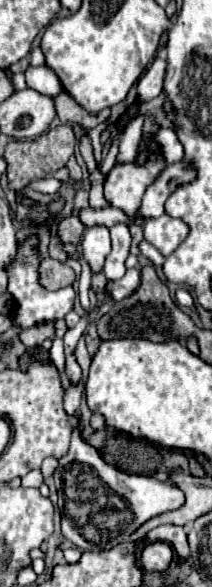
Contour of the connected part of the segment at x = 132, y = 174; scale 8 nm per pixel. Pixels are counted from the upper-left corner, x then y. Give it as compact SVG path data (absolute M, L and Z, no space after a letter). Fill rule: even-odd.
M144 134L144 136L140 138L140 144L138 144L138 146L140 146L140 148L138 148L136 158L134 158L132 162L126 162L126 164L114 164L112 170L110 170L110 174L106 176L106 182L104 182L104 198L106 198L112 206L124 210L126 214L134 214L134 212L138 210L146 188L148 188L150 184L154 184L154 182L158 180L158 176L160 176L160 174L164 172L164 168L166 168L164 156L162 156L162 152L160 152L160 144L156 144L156 136L154 136L154 134ZM144 152L148 154L148 158L146 158L146 160L140 160L140 156L142 156Z

